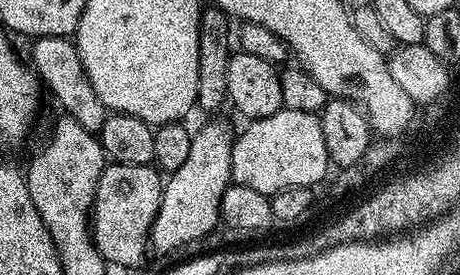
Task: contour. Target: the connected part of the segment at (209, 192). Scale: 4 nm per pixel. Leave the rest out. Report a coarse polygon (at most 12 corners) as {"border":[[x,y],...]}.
{"border":[[193,131],[164,180],[151,247],[173,251],[221,223],[235,131]]}

